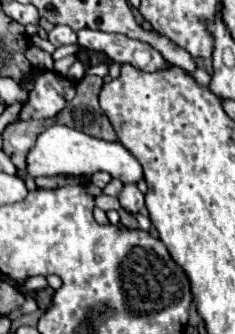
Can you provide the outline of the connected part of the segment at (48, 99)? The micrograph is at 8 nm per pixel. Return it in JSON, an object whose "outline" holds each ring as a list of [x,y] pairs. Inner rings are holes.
{"outline":[[[41,72],[35,80],[35,86],[29,94],[29,102],[21,110],[21,120],[41,120],[41,118],[53,118],[59,114],[75,96],[75,82],[69,78],[59,76],[57,72]]]}

